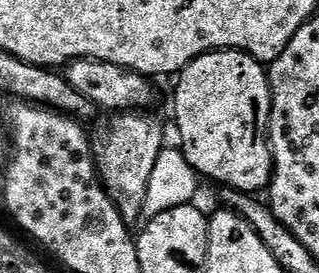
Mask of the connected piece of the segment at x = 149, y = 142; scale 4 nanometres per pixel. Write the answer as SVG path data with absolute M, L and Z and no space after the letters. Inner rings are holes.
M140 110L118 111L106 119L109 120L91 135L97 176L115 209L119 209L123 221L133 225L145 214L143 201L147 201L147 181L151 181L155 161L159 161L159 153L166 146L165 127L159 120L152 119L149 113Z

